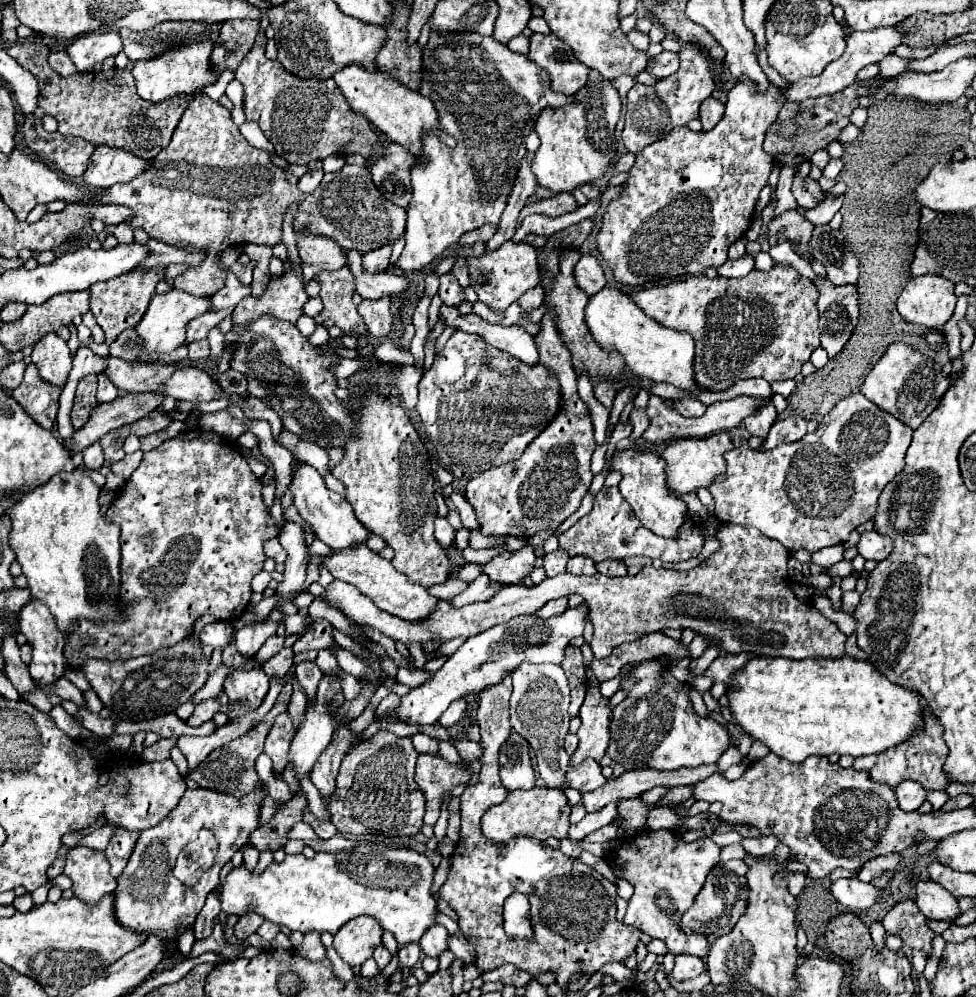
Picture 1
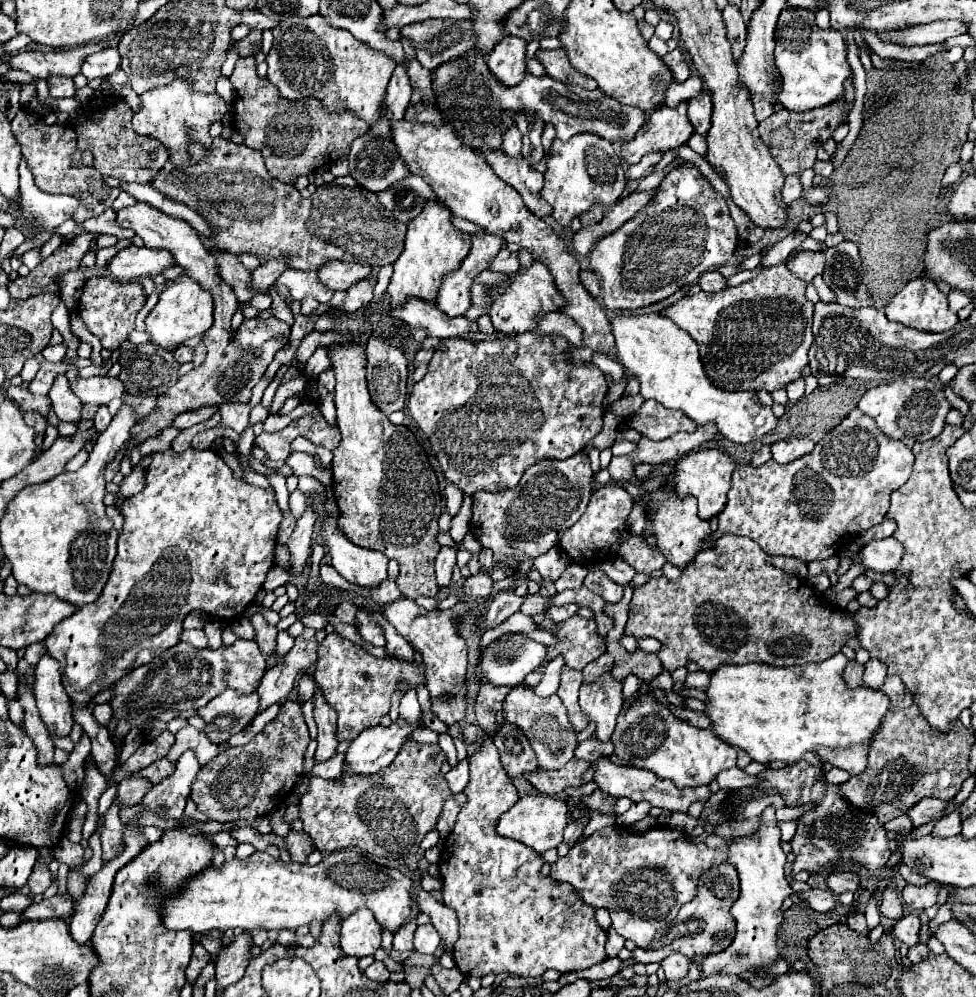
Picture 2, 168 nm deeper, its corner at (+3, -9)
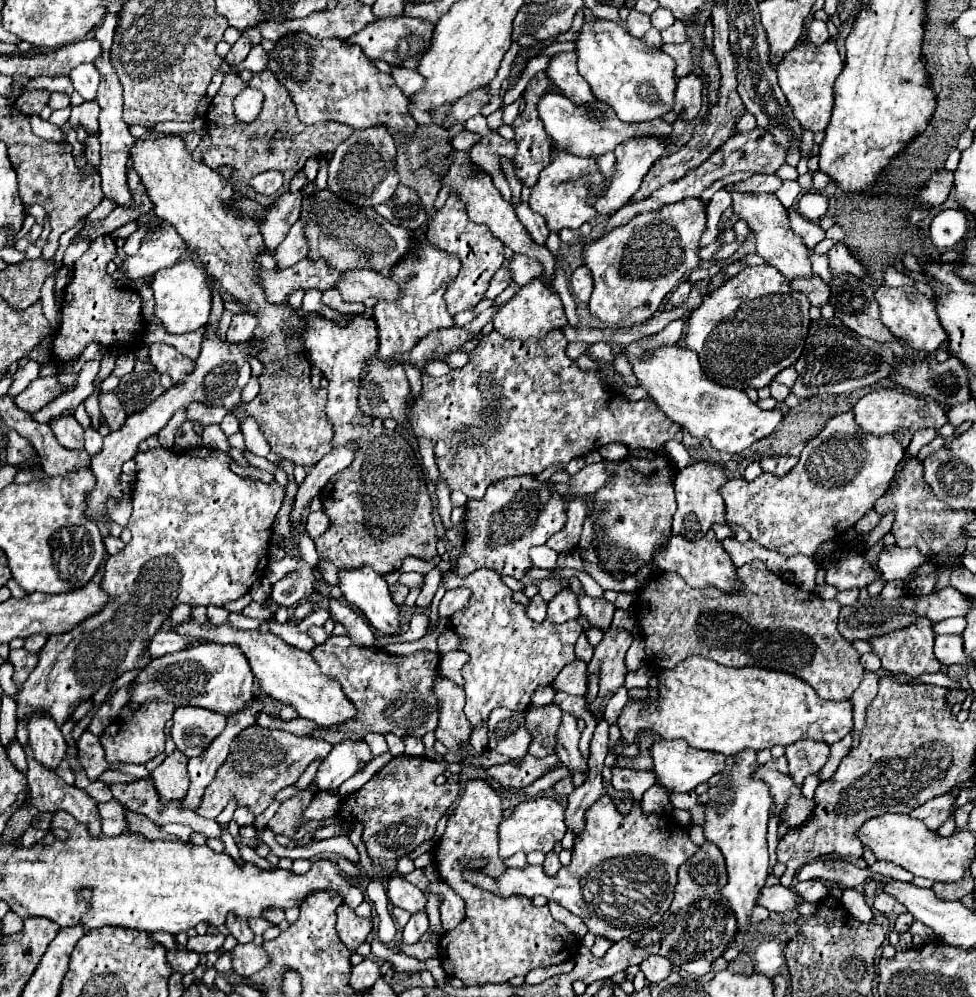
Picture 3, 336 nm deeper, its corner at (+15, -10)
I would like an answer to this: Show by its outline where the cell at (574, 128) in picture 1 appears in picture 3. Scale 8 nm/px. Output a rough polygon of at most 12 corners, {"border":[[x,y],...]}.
{"border":[[555,151],[529,205],[551,231],[597,215],[593,155]]}

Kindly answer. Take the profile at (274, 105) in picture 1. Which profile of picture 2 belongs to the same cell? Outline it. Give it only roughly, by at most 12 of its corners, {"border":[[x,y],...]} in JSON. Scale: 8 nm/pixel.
{"border":[[239,58],[235,128],[293,184],[349,154],[369,124],[291,102]]}

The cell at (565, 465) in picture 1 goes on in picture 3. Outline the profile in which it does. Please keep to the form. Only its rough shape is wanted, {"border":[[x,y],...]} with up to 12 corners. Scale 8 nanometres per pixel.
{"border":[[521,475],[465,507],[457,575],[521,579],[565,497]]}

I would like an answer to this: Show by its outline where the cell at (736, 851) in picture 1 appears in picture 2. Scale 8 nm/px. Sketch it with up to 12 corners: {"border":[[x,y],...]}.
{"border":[[775,808],[751,836],[729,840],[741,892],[737,934],[697,956],[703,976],[769,968],[781,904],[793,894]]}

